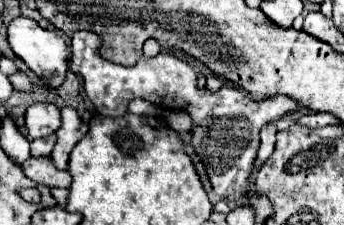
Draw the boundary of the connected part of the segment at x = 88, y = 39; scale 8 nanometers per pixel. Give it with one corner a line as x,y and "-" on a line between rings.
77,31
73,35
71,71
83,77
85,93
95,103
97,111
107,115
107,117
123,117
125,109
127,109
127,103
131,99
139,97
139,99
151,101
151,103
161,105
161,107
185,109
187,113
191,113
193,121
197,123
191,129
191,133
193,133
191,143
195,145
195,151
203,157
203,161
207,165
207,173
209,173
209,179
211,179
211,185
213,185
215,193
219,193
225,199
235,199
235,197
247,193
247,189
249,189
249,173
253,169
255,155
257,155
257,149
259,149
259,131
261,131
261,127
271,123
271,121
281,119
285,113
293,113
293,111
301,109
299,103
295,99
291,99
291,97
271,97
271,99
255,101
255,99
245,97
243,91
239,91
239,89
235,89
231,85
223,85
217,93
209,93
207,89
199,89
197,81
195,81
195,71
187,63
183,63
181,59
177,59
177,57
173,57
169,53
159,53
155,57
141,57
133,67
123,67
123,65
115,65
115,63
103,59
99,49
101,49
101,37
97,33

